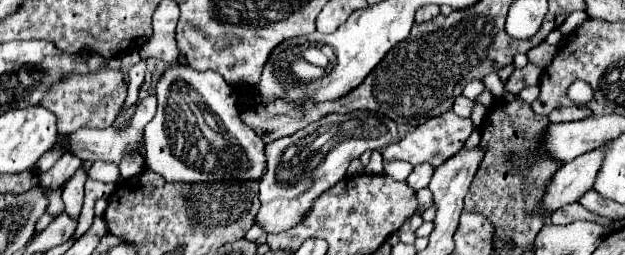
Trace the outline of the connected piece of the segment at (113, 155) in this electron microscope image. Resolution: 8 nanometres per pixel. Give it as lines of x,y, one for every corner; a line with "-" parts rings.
145,96
143,100
137,102
135,106
135,114
129,122
129,126
125,130
119,130
117,126
109,126
107,130
95,130
95,128
83,128
83,130
77,130
61,140
57,140
57,144
61,144
65,148
67,154
73,154
81,160
105,160
105,162
115,162
119,164
123,154
131,152
131,150
139,150
139,142
141,142
141,134
143,134
143,128
145,124
149,124
155,116
155,108
157,108
157,98
155,96

